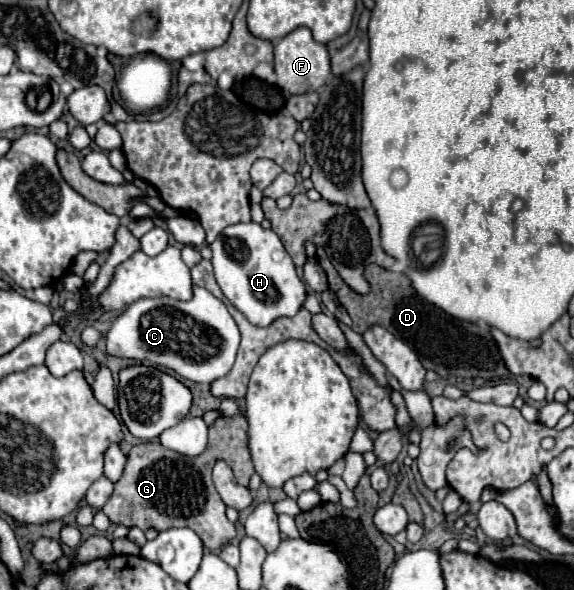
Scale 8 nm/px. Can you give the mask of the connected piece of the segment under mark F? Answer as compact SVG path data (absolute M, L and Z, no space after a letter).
M296 28L274 46L274 70L278 76L278 86L288 94L306 94L318 90L330 74L330 58L324 44L312 38L308 28Z

